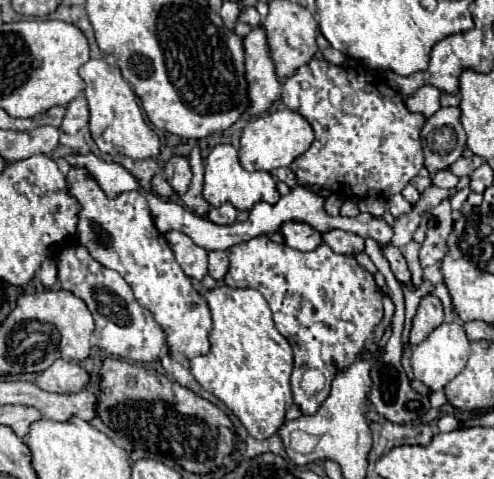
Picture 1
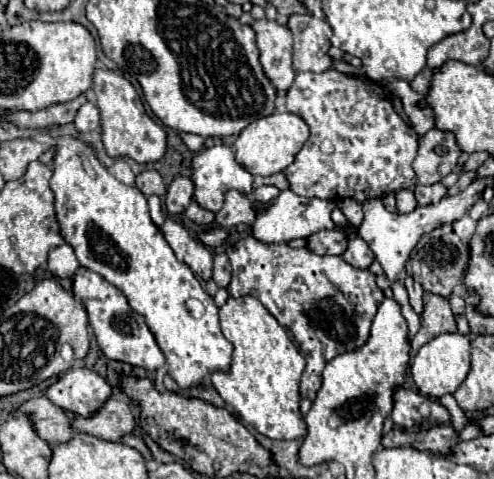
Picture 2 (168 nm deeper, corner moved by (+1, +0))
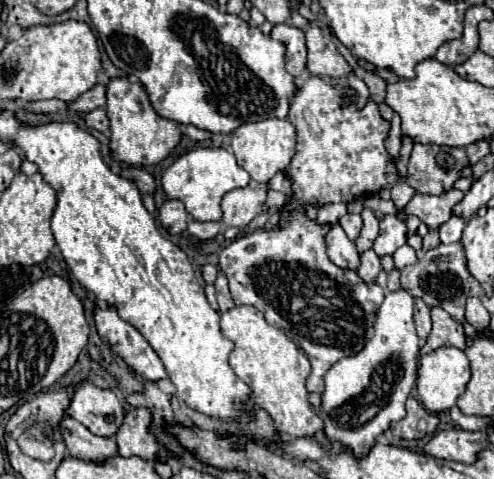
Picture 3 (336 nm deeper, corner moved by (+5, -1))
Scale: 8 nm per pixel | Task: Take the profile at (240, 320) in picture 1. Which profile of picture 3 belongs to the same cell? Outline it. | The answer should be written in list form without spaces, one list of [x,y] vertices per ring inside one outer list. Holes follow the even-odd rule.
[[[239,305],[239,307],[233,307],[225,313],[221,313],[221,331],[227,339],[231,339],[235,343],[231,357],[229,357],[229,365],[233,367],[235,375],[253,389],[253,395],[251,395],[247,407],[255,407],[255,405],[263,407],[273,417],[277,429],[289,437],[313,437],[317,431],[323,429],[323,419],[311,407],[309,393],[305,389],[305,381],[311,373],[311,363],[309,363],[307,355],[281,329],[269,325],[265,321],[263,313],[257,311],[255,307]]]

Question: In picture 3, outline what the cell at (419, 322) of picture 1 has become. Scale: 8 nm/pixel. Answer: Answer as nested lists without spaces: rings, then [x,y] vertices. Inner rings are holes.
[[[433,307],[431,317],[433,317],[433,329],[431,329],[431,335],[425,343],[425,347],[421,349],[421,353],[431,353],[439,347],[457,347],[457,349],[465,351],[467,343],[465,343],[463,325],[453,323],[453,317],[447,311],[443,311],[441,307]]]

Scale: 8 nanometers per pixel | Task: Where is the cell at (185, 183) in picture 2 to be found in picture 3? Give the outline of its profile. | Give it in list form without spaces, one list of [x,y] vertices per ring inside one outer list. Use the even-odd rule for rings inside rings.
[[[165,201],[163,207],[159,209],[159,221],[163,225],[163,229],[167,229],[171,235],[179,235],[185,231],[187,227],[187,211],[185,205],[181,201]]]

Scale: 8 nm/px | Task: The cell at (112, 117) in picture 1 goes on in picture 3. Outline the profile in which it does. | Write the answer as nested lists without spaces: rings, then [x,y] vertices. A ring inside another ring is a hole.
[[[127,77],[111,79],[107,85],[107,115],[111,119],[111,151],[113,159],[129,163],[129,165],[155,165],[161,163],[181,141],[179,123],[163,119],[155,113],[149,103],[149,95],[143,85],[131,83]]]

